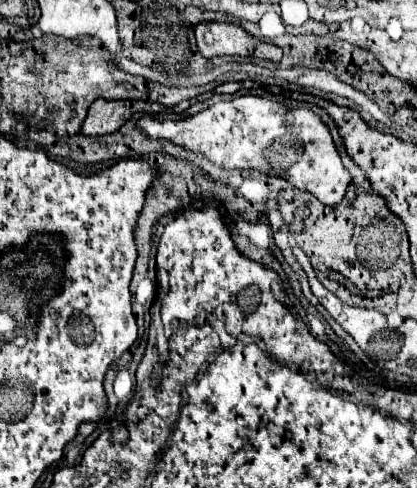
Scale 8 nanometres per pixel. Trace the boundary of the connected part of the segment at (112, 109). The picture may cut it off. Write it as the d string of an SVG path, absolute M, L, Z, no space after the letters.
M96 99L81 126L81 133L98 137L118 131L134 113L140 113L140 103L136 101L106 101Z

